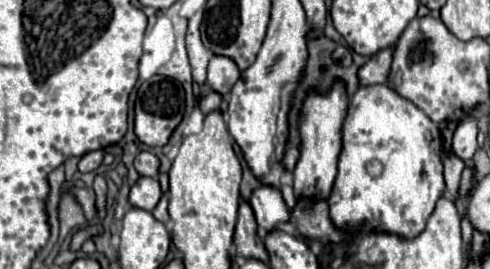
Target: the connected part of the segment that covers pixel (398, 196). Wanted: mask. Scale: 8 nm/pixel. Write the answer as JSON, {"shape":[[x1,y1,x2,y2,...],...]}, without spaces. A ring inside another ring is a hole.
{"shape":[[373,84,359,88,351,98,341,134,343,150,339,154,339,174,327,200,333,226,347,232,351,238,359,238,365,232,391,232,395,236,403,236,403,240,419,236,435,210,435,204,439,202,439,196,443,196,447,190,443,178,443,144,439,126,431,122,423,110,419,110,407,98,395,94,389,86],[373,160,381,162,383,166,379,176,371,176,367,172,367,166]]}

